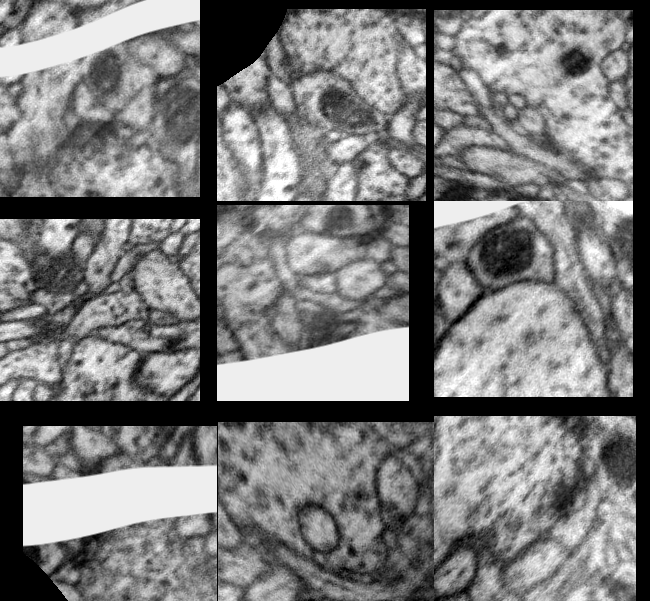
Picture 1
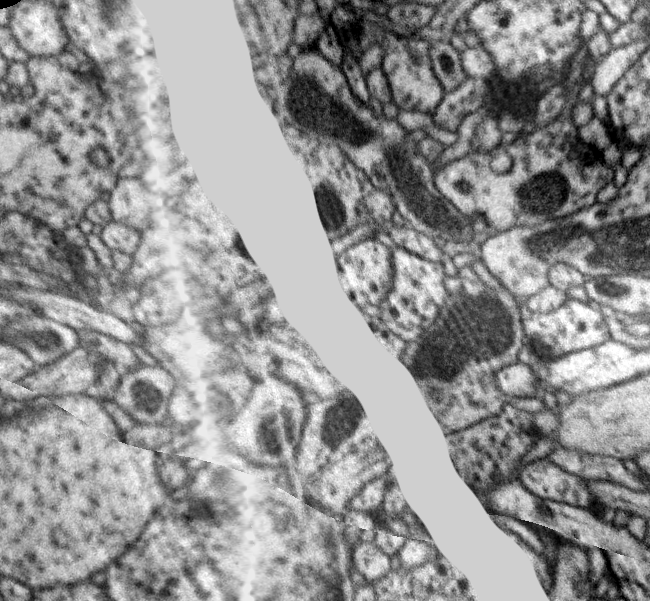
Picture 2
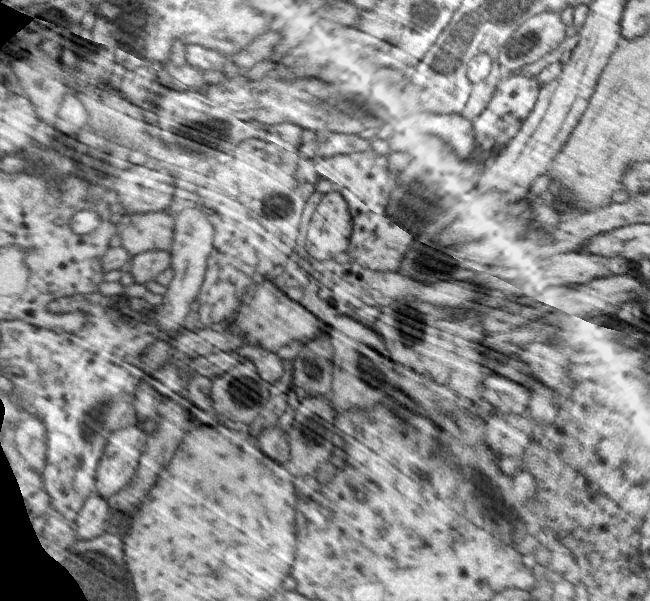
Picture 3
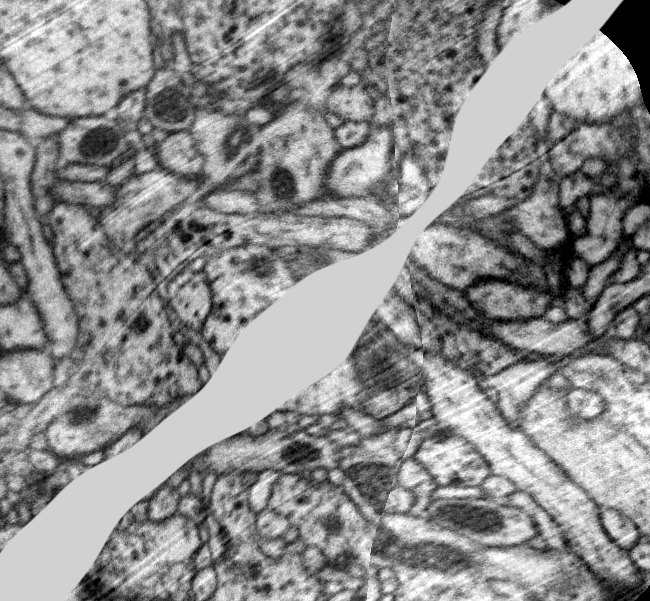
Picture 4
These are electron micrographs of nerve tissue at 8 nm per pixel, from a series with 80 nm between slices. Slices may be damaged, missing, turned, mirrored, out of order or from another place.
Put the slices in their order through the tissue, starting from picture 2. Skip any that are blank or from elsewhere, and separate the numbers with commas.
2, 3, 4, 1

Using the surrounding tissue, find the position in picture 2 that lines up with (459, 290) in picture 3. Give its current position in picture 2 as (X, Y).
(443, 395)

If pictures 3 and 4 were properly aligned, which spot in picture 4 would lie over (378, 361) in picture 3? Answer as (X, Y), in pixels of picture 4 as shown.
(243, 156)

